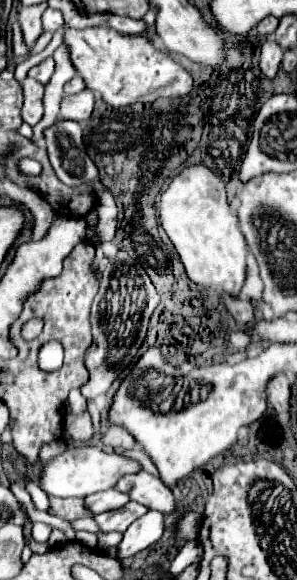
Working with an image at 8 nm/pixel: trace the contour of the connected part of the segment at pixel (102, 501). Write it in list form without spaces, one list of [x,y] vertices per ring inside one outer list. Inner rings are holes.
[[[106,489],[106,491],[100,491],[100,493],[86,497],[84,501],[86,501],[86,509],[90,509],[90,513],[98,515],[98,513],[122,507],[124,503],[130,501],[130,497],[126,493],[116,491],[116,489]]]

